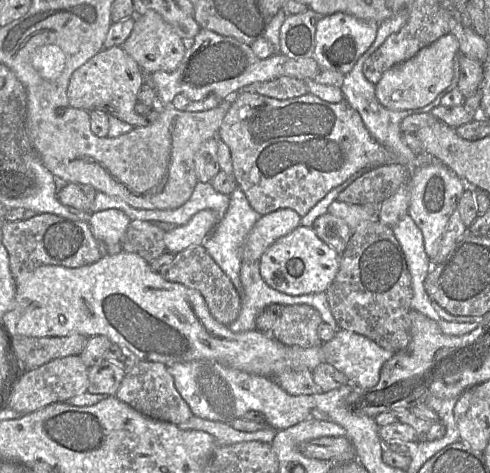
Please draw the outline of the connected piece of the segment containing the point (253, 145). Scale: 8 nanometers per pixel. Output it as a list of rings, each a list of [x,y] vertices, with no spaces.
[[[252,90],[239,91],[217,137],[229,147],[237,184],[251,207],[261,216],[289,208],[303,217],[332,189],[356,172],[396,163],[395,158],[372,138],[358,112],[346,101],[329,103],[309,92],[300,97],[279,100]]]

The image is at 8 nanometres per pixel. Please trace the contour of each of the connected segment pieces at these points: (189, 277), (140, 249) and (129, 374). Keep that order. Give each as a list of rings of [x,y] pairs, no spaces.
[[[193,245],[178,252],[170,262],[160,268],[159,274],[169,282],[180,283],[199,291],[211,314],[221,324],[229,326],[237,319],[241,309],[241,297],[230,278],[222,271],[203,245]]]
[[[131,221],[121,239],[122,250],[137,254],[151,263],[166,251],[165,233],[166,231],[153,222]]]
[[[139,361],[126,372],[115,396],[147,417],[175,425],[193,416],[190,407],[177,391],[168,367],[160,362]]]

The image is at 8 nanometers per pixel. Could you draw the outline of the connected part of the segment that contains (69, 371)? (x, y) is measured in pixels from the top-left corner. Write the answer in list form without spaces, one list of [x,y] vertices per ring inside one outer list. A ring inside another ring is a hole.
[[[79,355],[51,360],[15,381],[4,401],[3,410],[9,408],[26,415],[54,403],[66,403],[70,398],[87,392],[88,370]]]

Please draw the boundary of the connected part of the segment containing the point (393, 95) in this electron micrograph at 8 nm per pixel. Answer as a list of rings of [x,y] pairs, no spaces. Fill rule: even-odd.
[[[452,33],[440,37],[411,59],[387,70],[375,85],[377,100],[386,109],[392,111],[417,109],[430,104],[451,83],[454,61],[458,54],[459,43]]]

